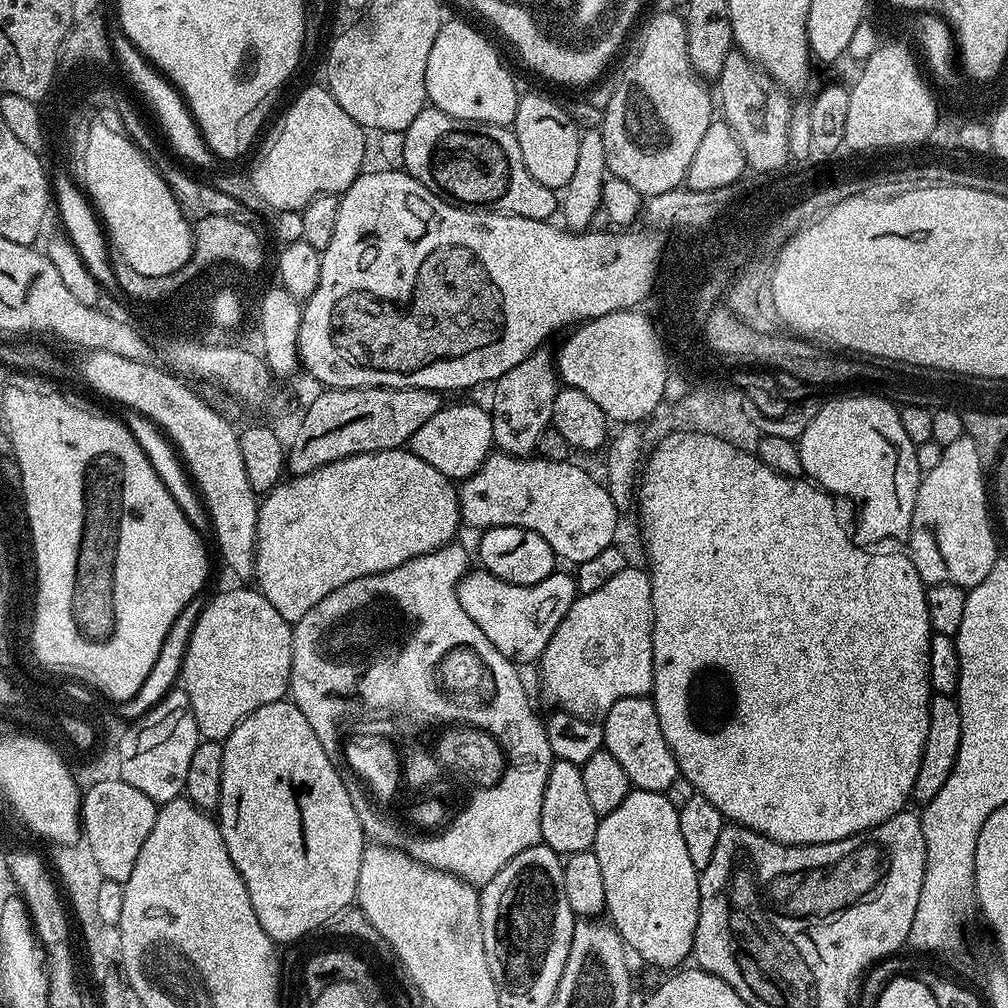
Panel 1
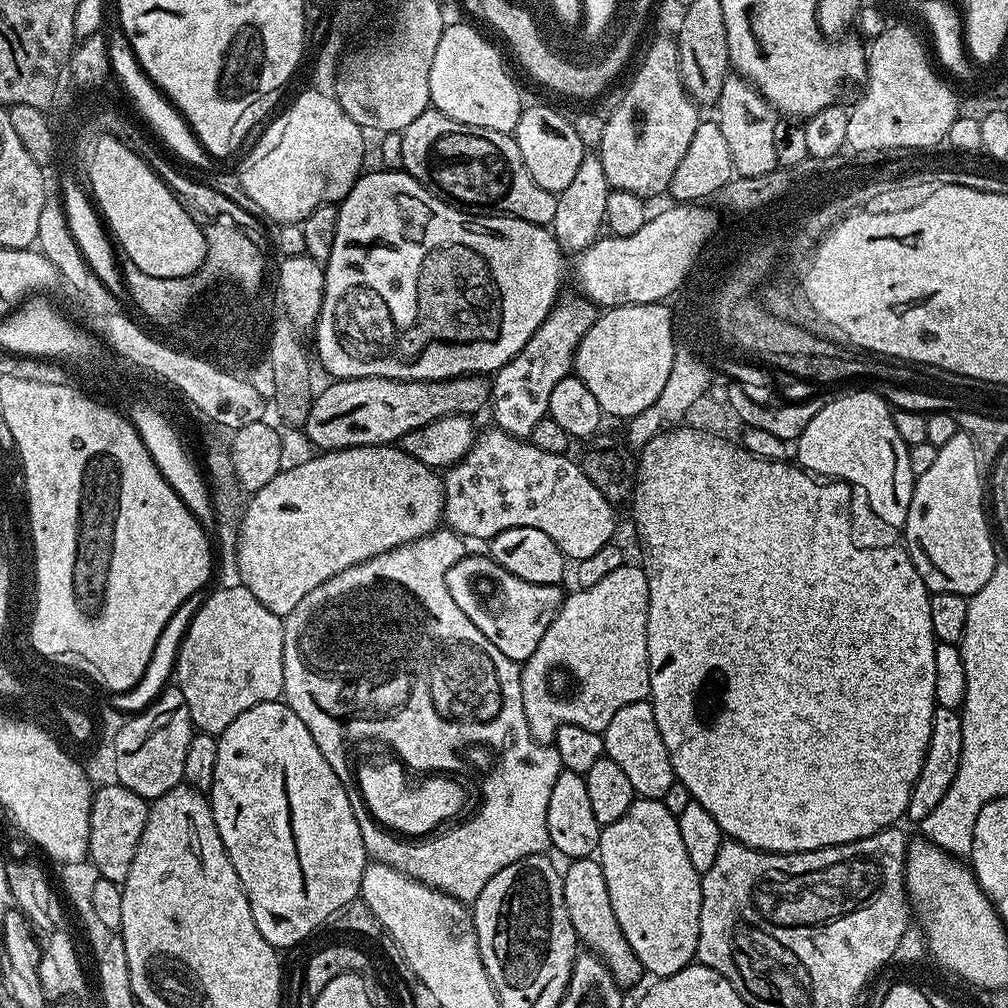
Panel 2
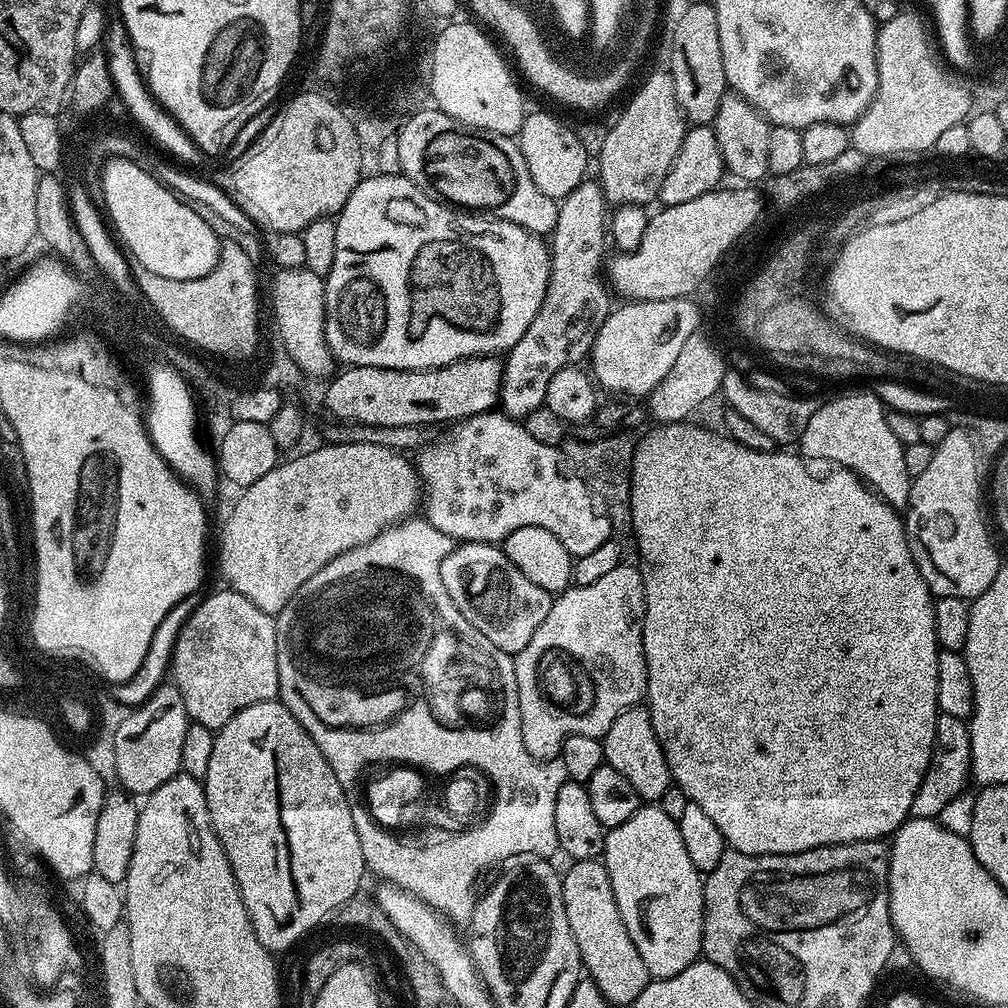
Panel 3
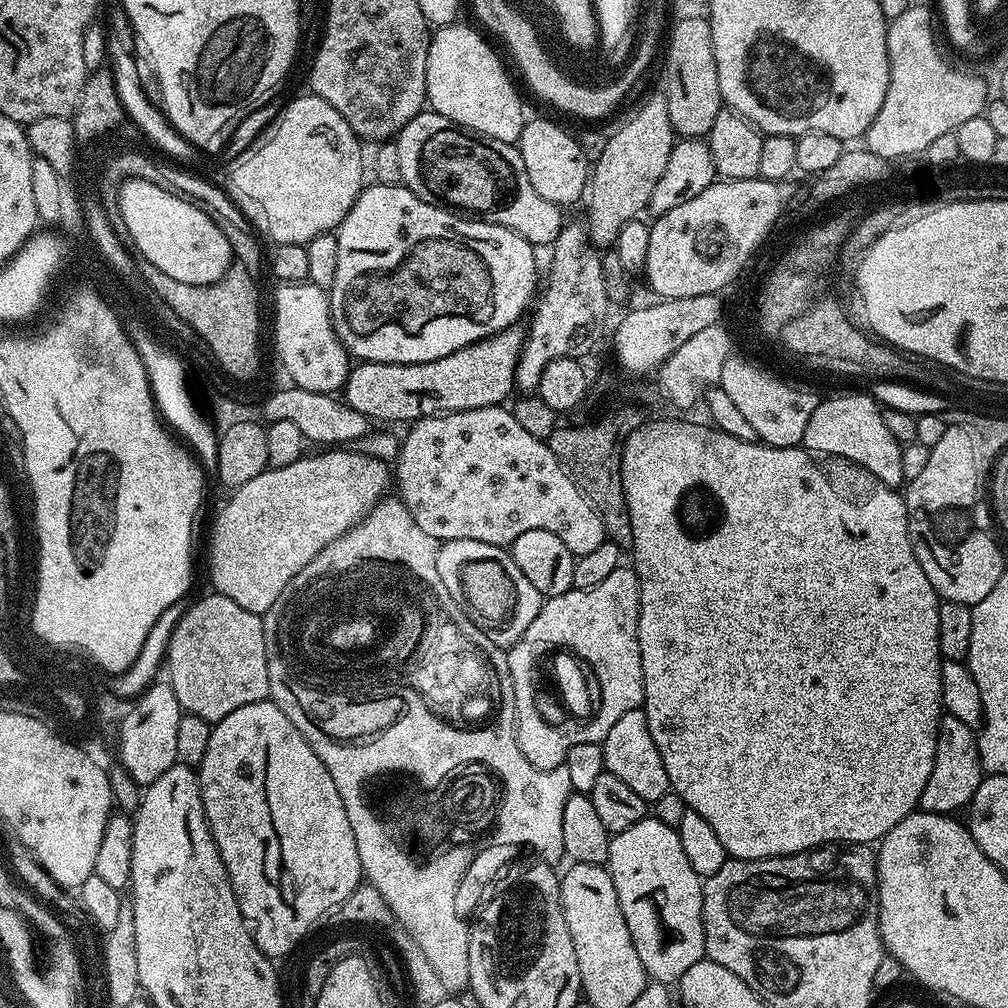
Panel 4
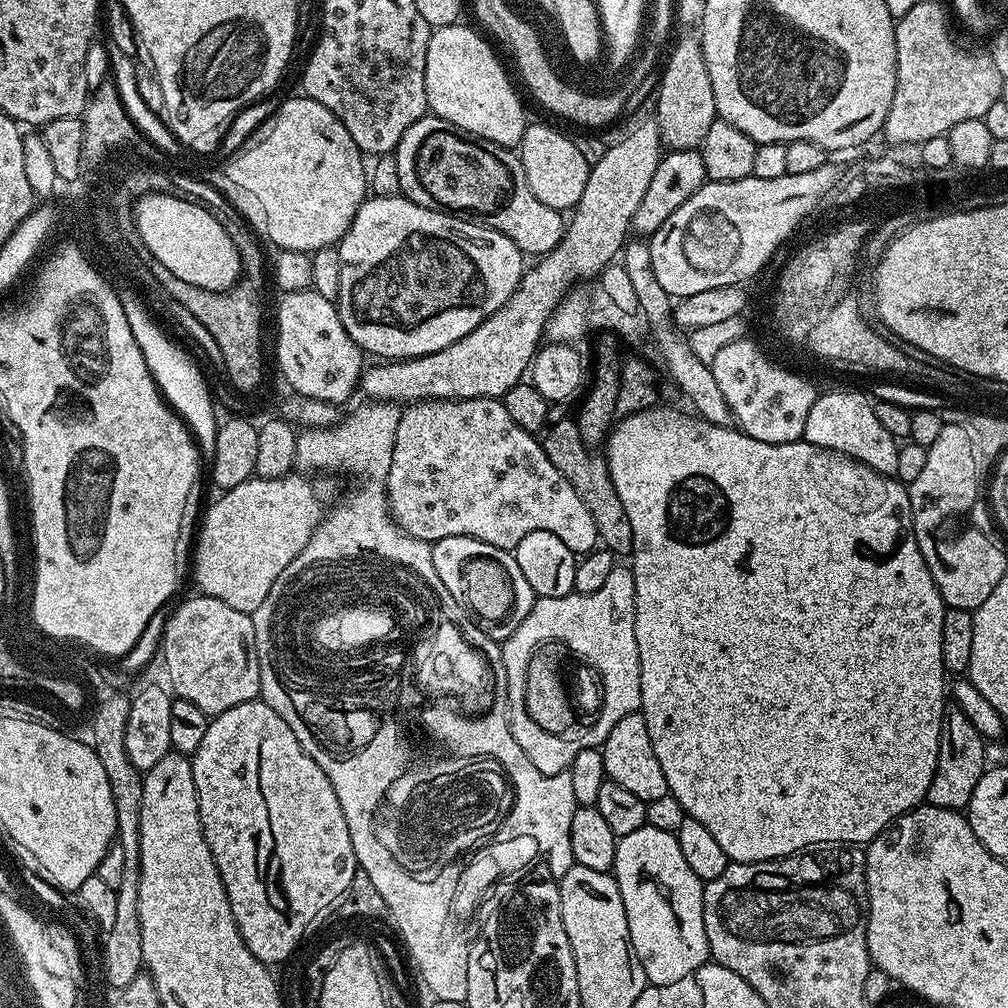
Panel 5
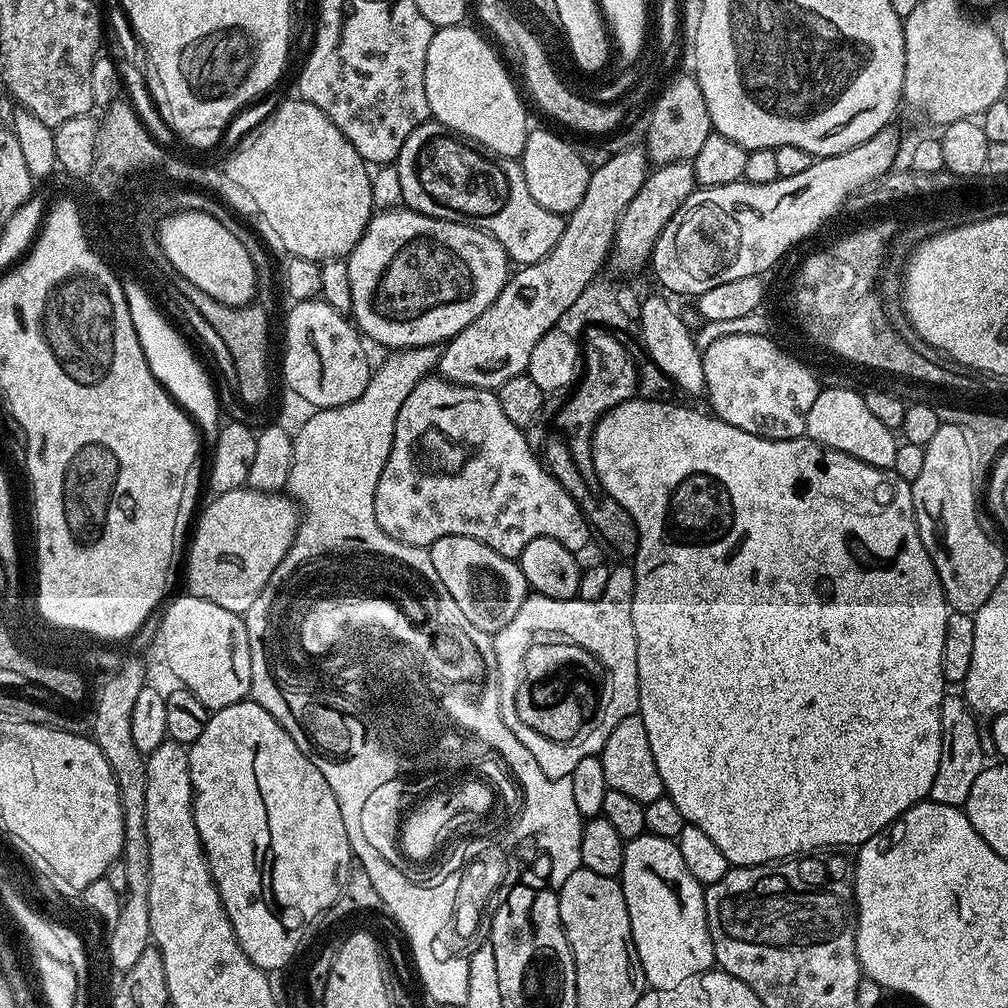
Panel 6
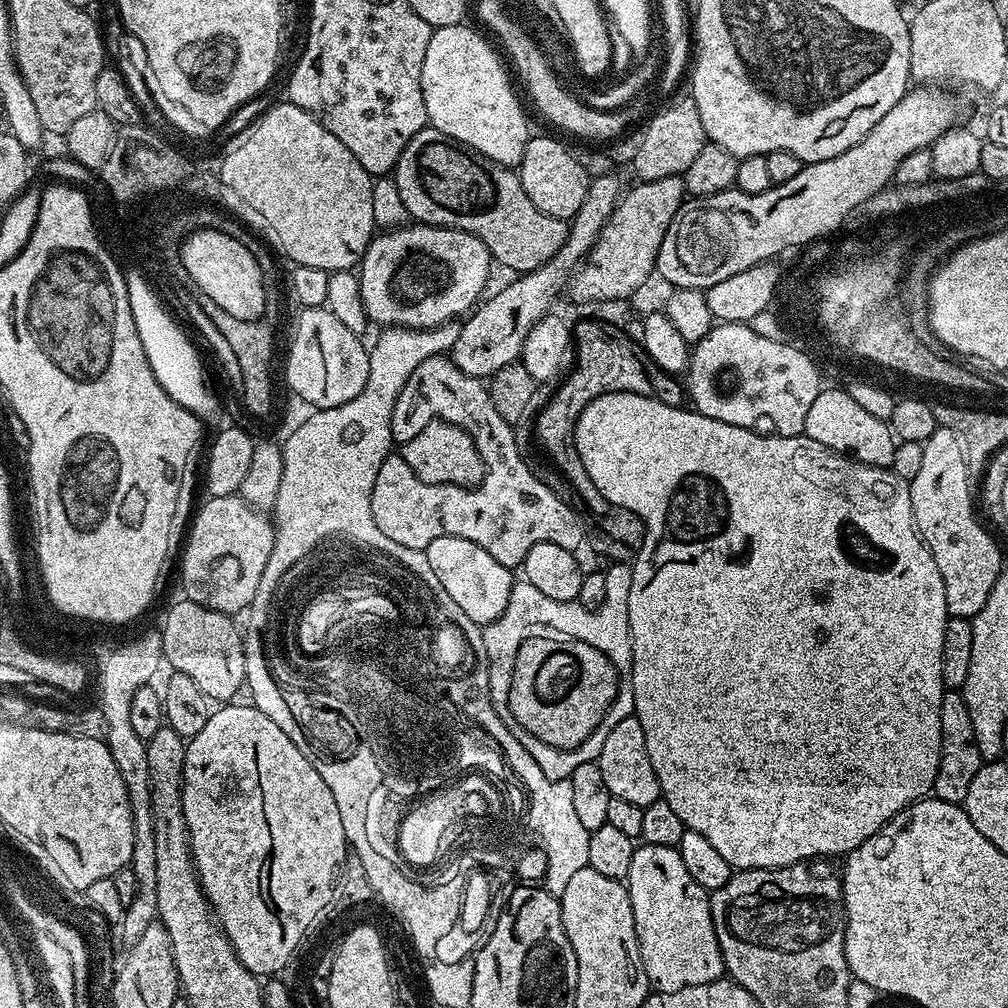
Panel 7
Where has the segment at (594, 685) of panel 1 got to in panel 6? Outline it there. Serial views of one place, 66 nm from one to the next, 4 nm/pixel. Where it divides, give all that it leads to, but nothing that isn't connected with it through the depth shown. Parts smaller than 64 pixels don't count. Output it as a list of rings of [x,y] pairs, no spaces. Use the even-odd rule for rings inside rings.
[[[620,562],[620,565],[615,565],[612,568],[610,582],[606,582],[606,590],[600,600],[579,598],[563,600],[562,598],[546,598],[545,596],[529,594],[522,602],[522,606],[518,608],[518,614],[514,614],[512,621],[507,626],[502,626],[502,630],[498,630],[492,636],[494,659],[498,662],[498,670],[494,674],[494,679],[498,682],[498,698],[502,698],[502,702],[498,706],[498,710],[502,710],[502,722],[506,722],[506,730],[510,730],[510,734],[514,734],[514,738],[518,738],[518,742],[522,742],[522,746],[526,746],[526,751],[535,757],[535,761],[538,762],[542,774],[546,774],[546,778],[557,780],[567,776],[571,777],[574,774],[574,769],[578,767],[578,762],[582,762],[582,758],[600,755],[600,751],[606,746],[606,738],[610,738],[614,726],[618,726],[618,722],[622,722],[622,718],[630,718],[639,713],[638,642],[634,638],[634,618],[632,617],[635,585],[636,573],[633,565],[628,562]],[[548,632],[566,634],[566,636],[572,636],[572,640],[580,640],[580,644],[588,644],[588,648],[592,648],[592,652],[600,652],[600,656],[604,656],[602,666],[606,666],[606,671],[608,671],[608,678],[602,689],[604,697],[600,700],[600,717],[597,718],[596,725],[590,730],[588,728],[581,731],[575,739],[570,741],[551,741],[550,738],[544,737],[533,727],[526,726],[525,722],[522,722],[521,715],[518,714],[516,676],[520,676],[520,663],[526,658],[528,640],[539,641],[540,637]]]

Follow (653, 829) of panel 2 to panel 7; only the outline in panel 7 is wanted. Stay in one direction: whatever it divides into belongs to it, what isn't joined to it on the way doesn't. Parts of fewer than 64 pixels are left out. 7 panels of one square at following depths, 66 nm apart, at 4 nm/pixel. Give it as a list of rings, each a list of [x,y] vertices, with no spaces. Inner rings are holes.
[[[645,843],[637,846],[626,887],[634,910],[642,966],[655,991],[677,992],[725,975],[722,950],[710,914],[710,893],[690,878],[679,847]]]

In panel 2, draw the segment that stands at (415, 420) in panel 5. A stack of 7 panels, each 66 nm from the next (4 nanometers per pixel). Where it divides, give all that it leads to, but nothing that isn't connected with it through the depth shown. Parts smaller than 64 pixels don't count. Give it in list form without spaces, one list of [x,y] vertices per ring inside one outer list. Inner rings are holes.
[[[495,426],[489,429],[489,432],[481,431],[468,453],[443,473],[443,523],[451,531],[469,541],[487,542],[502,534],[502,530],[530,526],[534,530],[542,530],[542,534],[550,534],[558,550],[562,550],[564,557],[572,562],[590,558],[590,554],[612,543],[618,521],[617,514],[612,513],[614,505],[586,478],[579,463],[575,459],[571,460],[571,455],[546,454],[546,450],[538,450],[538,446],[527,439],[506,434]]]

